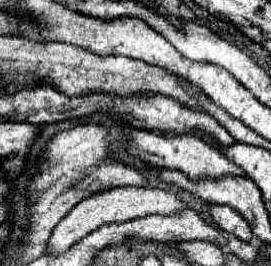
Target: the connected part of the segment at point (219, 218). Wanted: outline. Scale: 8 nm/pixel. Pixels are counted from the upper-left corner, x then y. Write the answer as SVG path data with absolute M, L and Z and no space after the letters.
M209 205L209 213L211 213L215 225L221 227L223 231L237 235L237 239L241 239L241 241L253 239L249 223L245 223L245 219L237 211L233 211L229 205Z

